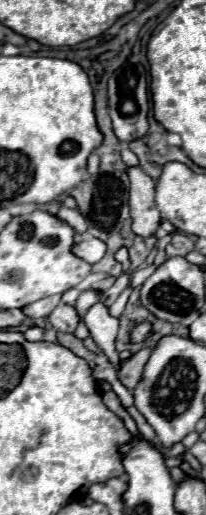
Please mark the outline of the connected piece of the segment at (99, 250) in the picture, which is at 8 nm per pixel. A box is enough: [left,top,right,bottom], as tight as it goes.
[73,236,107,264]

